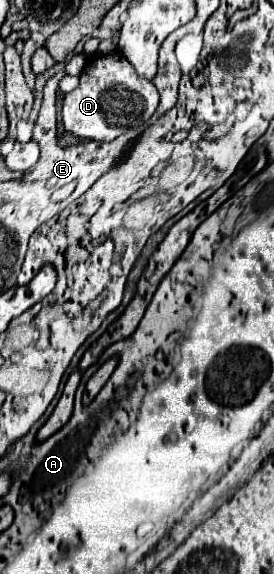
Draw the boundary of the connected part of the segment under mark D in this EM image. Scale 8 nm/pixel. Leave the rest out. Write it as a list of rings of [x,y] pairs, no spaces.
[[[122,53],[98,55],[90,59],[80,75],[80,85],[64,97],[62,121],[68,133],[94,141],[112,141],[128,129],[146,123],[158,107],[158,91],[152,81],[134,73],[134,67]]]

